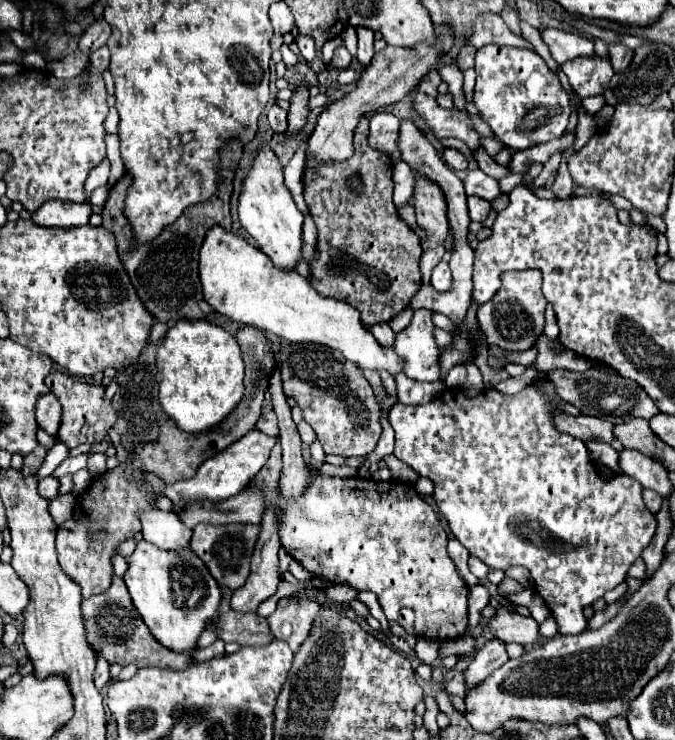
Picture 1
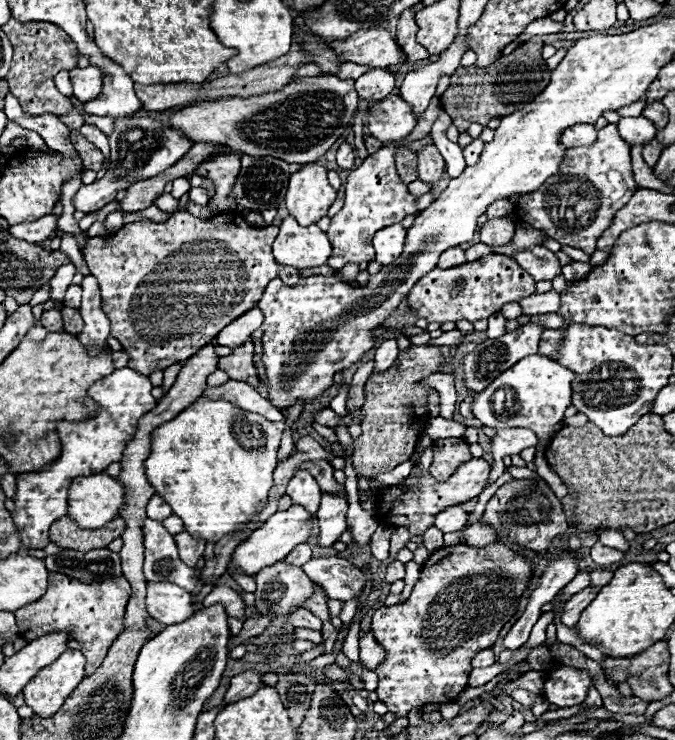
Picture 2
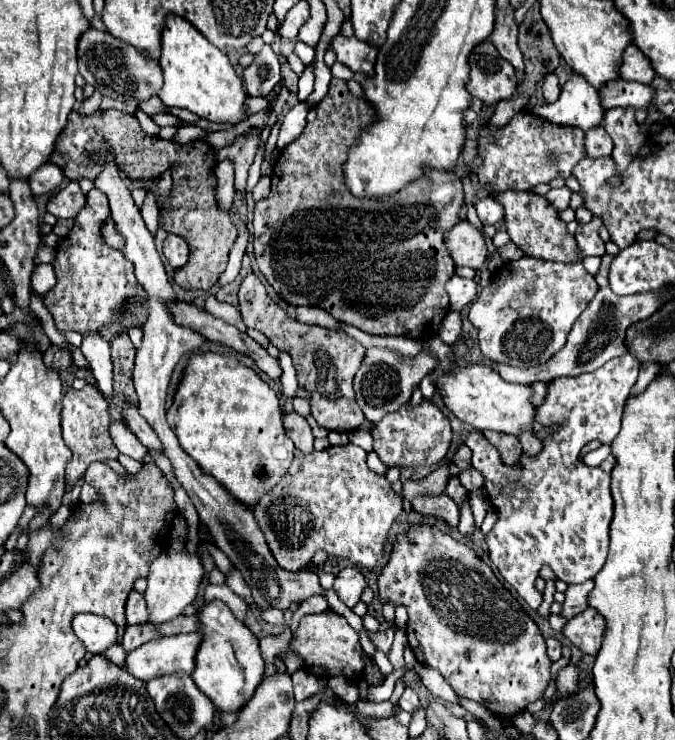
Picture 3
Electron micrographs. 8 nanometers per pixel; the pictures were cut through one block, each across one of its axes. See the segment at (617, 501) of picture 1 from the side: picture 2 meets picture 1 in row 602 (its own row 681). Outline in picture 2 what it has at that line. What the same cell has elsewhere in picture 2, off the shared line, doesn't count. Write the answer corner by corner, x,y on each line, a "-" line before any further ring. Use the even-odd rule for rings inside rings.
560,666
560,670
550,670
546,674
544,696
556,706
574,706
586,700
586,690
592,678
578,668

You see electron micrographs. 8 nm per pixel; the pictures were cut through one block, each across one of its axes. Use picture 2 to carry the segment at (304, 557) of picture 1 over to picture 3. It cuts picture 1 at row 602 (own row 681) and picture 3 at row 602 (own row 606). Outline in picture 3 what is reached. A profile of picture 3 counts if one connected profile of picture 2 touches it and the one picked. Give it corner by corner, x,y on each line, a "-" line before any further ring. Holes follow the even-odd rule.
418,524
392,540
392,554
378,576
380,602
404,606
408,610
406,636
420,664
436,668
458,696
486,706
494,716
514,716
534,700
544,698
544,688
552,680
546,642
534,620
520,608
516,598
500,584
488,564
472,548
450,534

